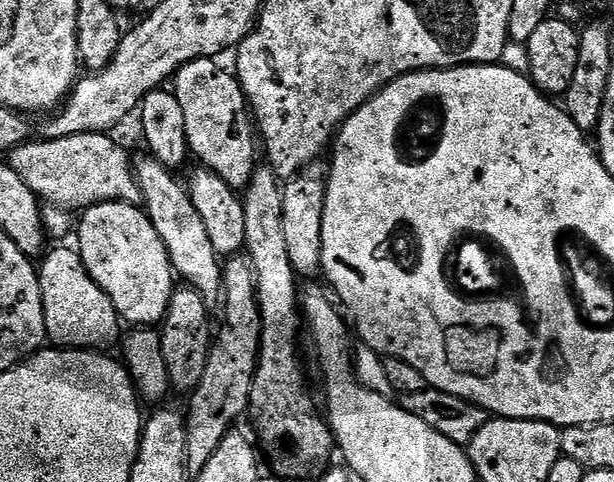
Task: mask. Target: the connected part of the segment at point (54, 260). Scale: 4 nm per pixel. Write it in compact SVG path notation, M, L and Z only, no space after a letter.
M66 246L51 247L41 257L38 268L47 337L66 350L106 350L109 344L117 345L120 340L117 310L108 294L88 274L77 247L62 247Z

